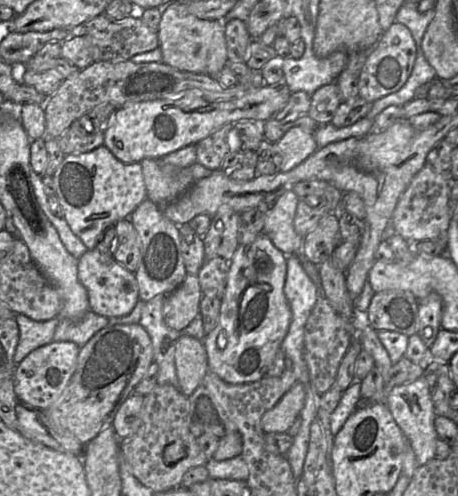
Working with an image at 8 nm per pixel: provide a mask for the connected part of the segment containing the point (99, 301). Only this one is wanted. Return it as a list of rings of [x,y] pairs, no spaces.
[[[88,249],[78,259],[78,277],[87,290],[90,310],[98,315],[107,318],[125,316],[140,300],[135,273],[126,269],[112,256],[103,255],[96,249]]]

